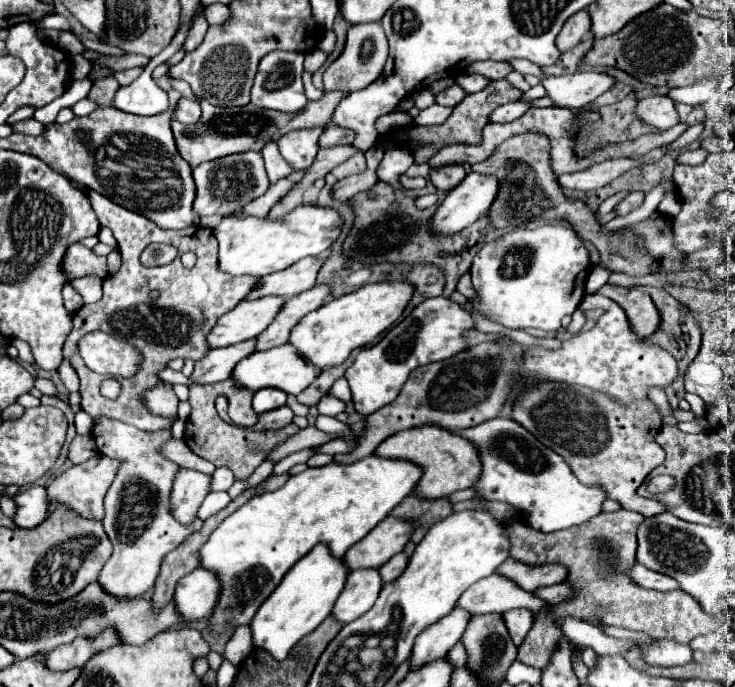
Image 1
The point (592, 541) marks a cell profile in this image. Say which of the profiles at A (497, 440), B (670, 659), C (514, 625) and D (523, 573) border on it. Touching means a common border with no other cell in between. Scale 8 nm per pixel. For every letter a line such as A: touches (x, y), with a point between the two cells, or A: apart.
A: touches (559, 529)
B: touches (673, 640)
C: touches (528, 632)
D: touches (542, 564)

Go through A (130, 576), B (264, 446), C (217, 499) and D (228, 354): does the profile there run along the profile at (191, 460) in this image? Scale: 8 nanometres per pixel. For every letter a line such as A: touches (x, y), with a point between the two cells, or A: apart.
A: touches (166, 457)
B: touches (198, 455)
C: apart
D: apart

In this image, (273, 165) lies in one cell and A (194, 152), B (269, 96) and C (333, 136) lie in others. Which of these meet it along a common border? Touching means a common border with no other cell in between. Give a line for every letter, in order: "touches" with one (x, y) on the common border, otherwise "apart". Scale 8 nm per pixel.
A: touches (267, 143)
B: apart
C: apart

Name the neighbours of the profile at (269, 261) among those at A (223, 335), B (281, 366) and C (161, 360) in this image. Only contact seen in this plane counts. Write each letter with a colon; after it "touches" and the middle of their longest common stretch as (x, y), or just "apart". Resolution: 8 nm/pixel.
A: apart
B: apart
C: touches (226, 271)

